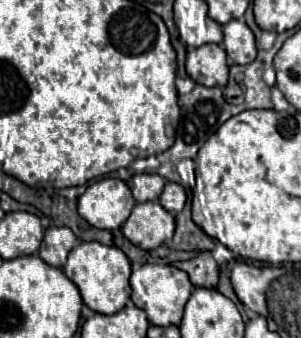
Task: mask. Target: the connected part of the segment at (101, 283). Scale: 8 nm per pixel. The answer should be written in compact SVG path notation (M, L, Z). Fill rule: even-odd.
M86 241L76 245L76 249L72 249L72 253L68 255L66 265L62 267L66 277L80 289L80 295L84 299L84 303L96 311L96 313L104 313L104 315L112 315L118 313L130 299L130 261L124 255L124 251L116 249L114 245L102 245L98 241Z

